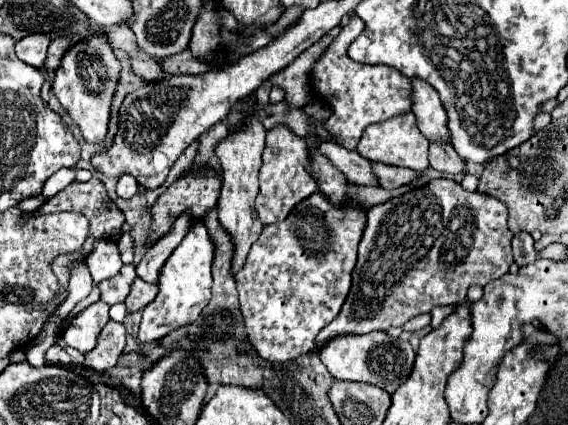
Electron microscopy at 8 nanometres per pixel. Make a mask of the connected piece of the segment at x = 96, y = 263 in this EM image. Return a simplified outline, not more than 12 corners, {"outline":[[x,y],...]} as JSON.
{"outline":[[101,241],[87,255],[93,289],[67,315],[73,315],[99,301],[99,285],[119,273],[121,263],[115,243]]}

